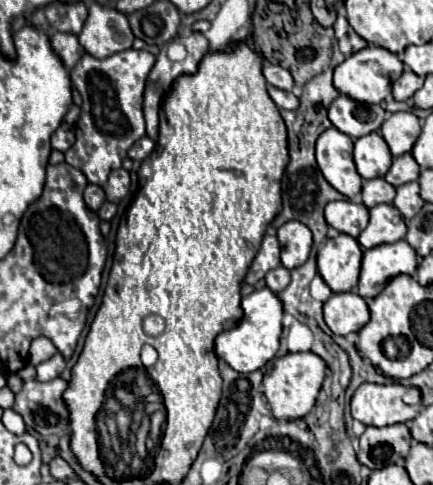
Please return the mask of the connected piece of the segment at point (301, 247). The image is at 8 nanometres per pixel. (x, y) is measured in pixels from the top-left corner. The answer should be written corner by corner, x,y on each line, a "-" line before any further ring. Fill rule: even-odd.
291,220
277,230
277,240
281,244
281,264
287,270
299,268
307,262
311,252
311,232
305,224

